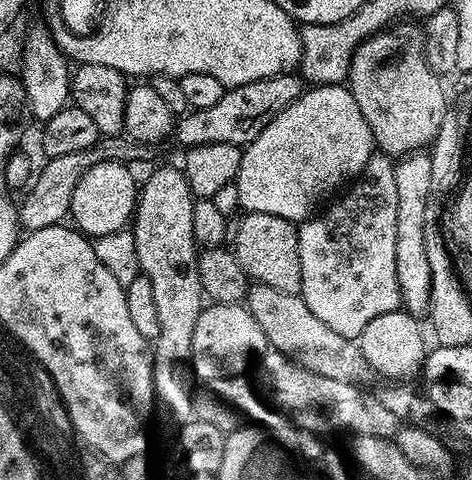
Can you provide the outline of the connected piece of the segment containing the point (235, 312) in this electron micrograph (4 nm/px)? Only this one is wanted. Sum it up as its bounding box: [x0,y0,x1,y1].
[191,304,269,382]

